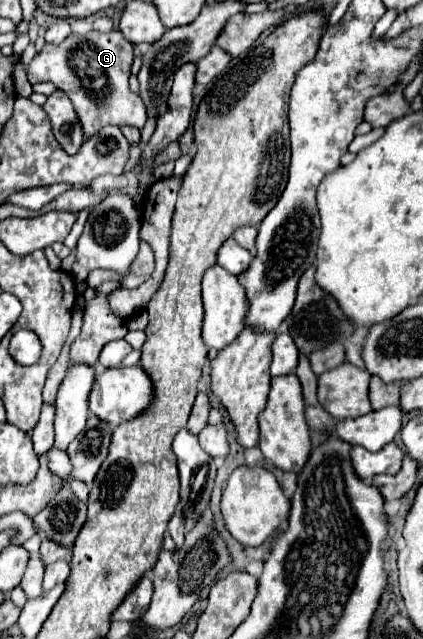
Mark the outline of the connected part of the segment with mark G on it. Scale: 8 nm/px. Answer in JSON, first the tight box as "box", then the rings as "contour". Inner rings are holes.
{"box":[28,30,146,140],"contour":[[[118,30],[88,32],[86,36],[72,34],[58,46],[44,44],[40,54],[36,54],[28,66],[30,84],[52,82],[56,88],[62,88],[68,94],[82,124],[84,140],[98,134],[106,124],[129,125],[139,130],[146,124],[144,102],[128,88],[130,66],[134,58],[132,44],[124,36],[110,36],[114,32]]]}

